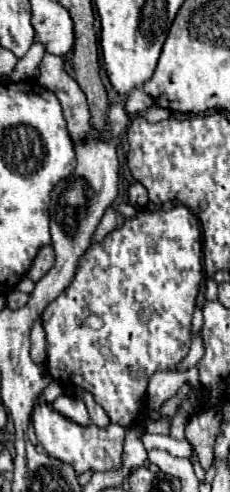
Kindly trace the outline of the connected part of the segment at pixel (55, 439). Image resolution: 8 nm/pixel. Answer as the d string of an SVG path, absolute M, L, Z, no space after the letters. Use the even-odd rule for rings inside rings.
M51 404L35 406L31 420L35 424L35 434L37 440L43 444L45 452L51 458L57 458L69 466L77 474L83 474L87 470L91 472L107 472L107 470L117 470L123 464L123 438L125 438L125 428L119 424L111 424L107 428L99 428L95 424L89 426L79 426L73 424L71 420L65 420L61 414L53 412Z

